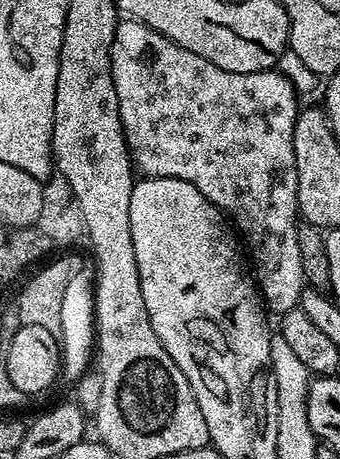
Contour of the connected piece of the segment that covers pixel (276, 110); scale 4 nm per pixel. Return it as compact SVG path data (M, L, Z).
M126 18L124 21L118 22L117 32L115 33L115 41L111 48L111 73L113 74L113 80L115 81L115 93L119 97L119 117L121 118L121 124L125 130L125 141L129 145L129 154L132 162L135 164L136 170L140 172L142 176L151 179L182 179L187 181L191 185L195 185L195 189L199 189L199 193L203 193L203 197L210 199L217 207L217 210L224 213L231 220L233 218L232 226L238 227L241 230L243 238L249 242L249 251L253 254L253 263L257 266L257 275L255 274L255 283L259 288L260 294L263 296L263 302L270 312L277 311L276 313L284 313L294 310L300 304L301 293L306 290L307 284L305 282L305 274L303 273L303 261L299 261L299 237L297 236L297 229L299 226L299 212L297 210L297 170L295 169L295 145L293 144L293 130L295 129L295 121L297 120L297 113L299 110L299 104L297 104L297 98L299 98L299 92L296 87L291 85L291 81L286 75L281 74L280 70L274 69L271 71L260 71L259 73L231 73L227 69L219 69L219 65L215 65L211 61L207 61L203 57L199 57L195 53L191 53L187 49L183 49L178 43L172 43L163 33L159 33L155 29L151 29L145 23L139 23L135 19Z

